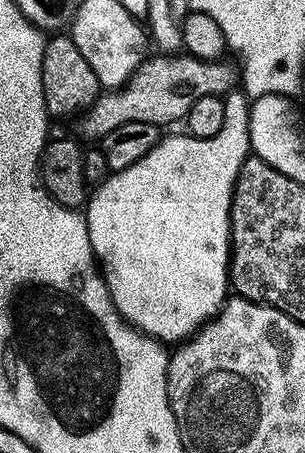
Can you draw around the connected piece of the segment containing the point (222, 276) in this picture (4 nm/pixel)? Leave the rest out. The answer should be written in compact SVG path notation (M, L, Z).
M233 89L228 92L224 99L226 109L226 121L222 121L222 129L214 133L209 139L195 139L193 135L181 133L181 135L166 134L155 143L142 158L136 163L130 164L128 168L109 174L109 179L100 188L91 192L86 203L86 218L88 221L88 232L90 233L90 245L92 252L96 254L96 262L103 274L104 283L108 287L110 297L117 307L118 313L124 320L137 331L160 340L165 345L176 345L196 334L205 323L216 318L220 314L226 300L230 295L230 248L232 246L232 187L238 177L238 169L242 161L250 154L252 142L250 141L250 113L252 112L250 100L243 90Z

